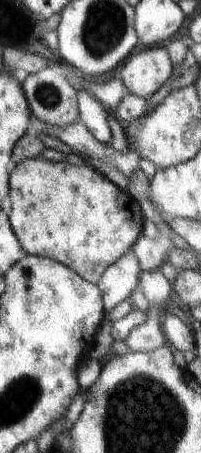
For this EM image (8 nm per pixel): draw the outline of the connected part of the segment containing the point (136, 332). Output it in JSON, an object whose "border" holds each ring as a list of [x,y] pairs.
{"border":[[[149,305],[147,321],[132,329],[124,339],[132,352],[152,352],[163,346],[167,339],[160,328],[160,305]]]}

